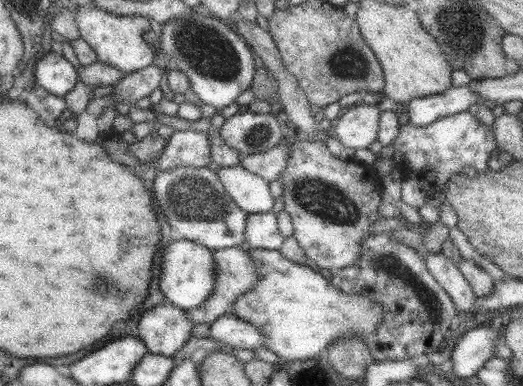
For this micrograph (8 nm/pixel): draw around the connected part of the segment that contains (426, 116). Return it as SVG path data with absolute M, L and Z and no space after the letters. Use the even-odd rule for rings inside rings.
M467 85L450 86L442 93L409 99L401 107L403 119L415 126L425 126L436 119L467 109L481 97Z

